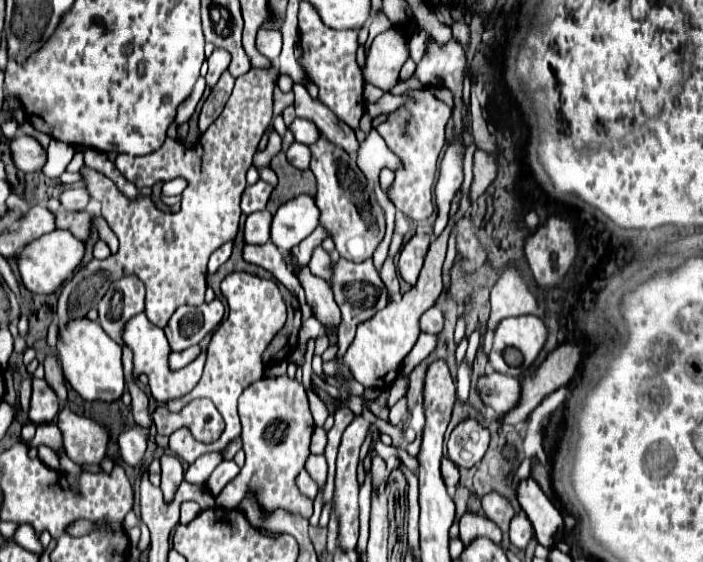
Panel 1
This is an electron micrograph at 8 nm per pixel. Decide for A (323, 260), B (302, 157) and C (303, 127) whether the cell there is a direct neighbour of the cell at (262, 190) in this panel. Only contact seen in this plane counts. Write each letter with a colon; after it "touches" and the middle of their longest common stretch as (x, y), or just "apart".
A: apart
B: apart
C: apart

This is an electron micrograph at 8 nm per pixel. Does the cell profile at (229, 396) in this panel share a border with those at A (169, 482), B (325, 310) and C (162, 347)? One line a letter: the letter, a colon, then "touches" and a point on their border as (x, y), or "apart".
A: touches (174, 454)
B: apart
C: touches (195, 384)

